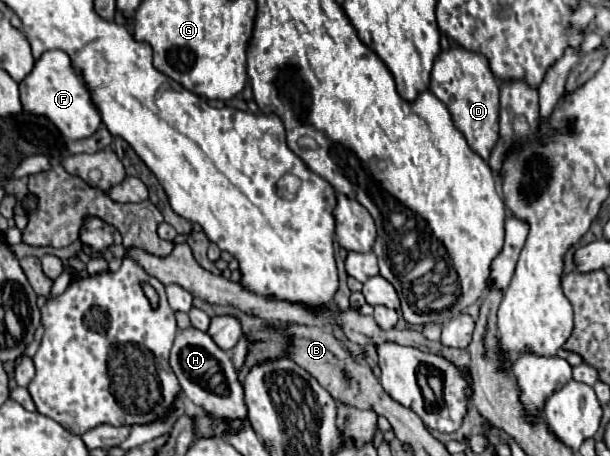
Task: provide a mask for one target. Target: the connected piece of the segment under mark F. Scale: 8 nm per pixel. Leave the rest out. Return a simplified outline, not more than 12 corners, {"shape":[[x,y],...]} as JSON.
{"shape":[[47,51],[19,83],[23,109],[65,139],[101,125],[81,75]]}

